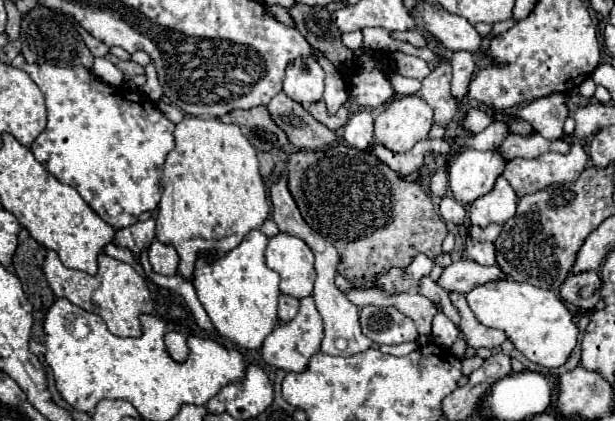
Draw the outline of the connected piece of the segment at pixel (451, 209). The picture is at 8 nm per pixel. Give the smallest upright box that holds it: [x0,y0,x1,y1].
[439,195,465,225]

